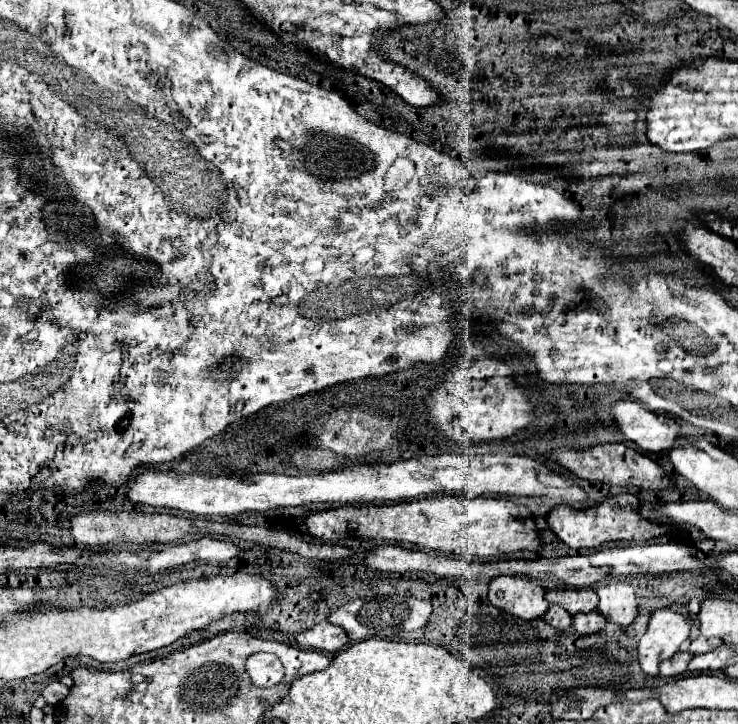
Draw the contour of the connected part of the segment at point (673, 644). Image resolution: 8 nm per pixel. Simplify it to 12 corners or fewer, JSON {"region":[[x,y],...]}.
{"region":[[660,608],[638,644],[638,662],[658,676],[690,636],[690,620]]}

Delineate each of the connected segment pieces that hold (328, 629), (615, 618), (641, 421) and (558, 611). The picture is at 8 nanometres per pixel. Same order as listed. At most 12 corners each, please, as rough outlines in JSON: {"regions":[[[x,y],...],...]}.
{"regions":[[[328,620],[298,634],[306,650],[334,654],[348,644],[346,630]],[[614,582],[596,590],[598,612],[618,626],[638,616],[634,588]],[[640,402],[612,410],[622,434],[644,452],[666,452],[678,420]],[[552,604],[544,620],[558,632],[572,626],[572,616]]]}

